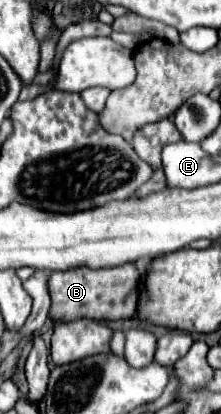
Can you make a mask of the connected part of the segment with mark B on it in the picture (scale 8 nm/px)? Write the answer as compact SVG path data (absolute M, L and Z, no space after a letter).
M123 264L117 268L75 268L65 272L51 272L47 288L51 294L51 318L57 320L125 320L137 312L137 282L141 272L135 264Z

